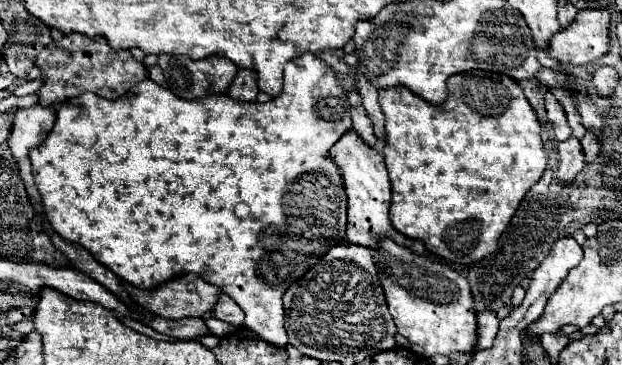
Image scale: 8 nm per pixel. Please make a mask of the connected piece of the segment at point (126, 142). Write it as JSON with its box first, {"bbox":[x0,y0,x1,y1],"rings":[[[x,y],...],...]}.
{"bbox":[29,52,353,348],"rings":[[[305,52],[299,58],[293,58],[285,64],[285,82],[283,92],[261,104],[261,102],[243,102],[233,100],[225,92],[209,94],[197,100],[183,100],[173,96],[173,92],[165,86],[159,86],[151,78],[145,78],[133,86],[127,94],[117,100],[101,98],[93,92],[85,92],[77,98],[65,102],[57,108],[57,120],[45,142],[29,152],[35,184],[41,192],[45,214],[49,216],[51,226],[59,236],[67,242],[75,242],[85,246],[101,264],[121,276],[125,282],[135,284],[137,288],[155,288],[161,280],[169,280],[181,272],[195,272],[205,282],[221,288],[229,294],[245,312],[245,328],[253,330],[257,336],[267,340],[277,348],[288,345],[288,336],[283,328],[283,304],[281,296],[289,284],[299,280],[317,260],[331,248],[331,240],[337,236],[345,236],[347,226],[347,192],[343,186],[343,176],[339,166],[329,160],[331,146],[353,128],[353,120],[349,114],[349,98],[341,82],[337,80],[333,68],[317,58],[313,52]]]}

